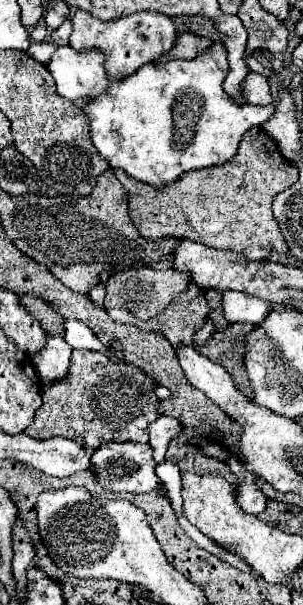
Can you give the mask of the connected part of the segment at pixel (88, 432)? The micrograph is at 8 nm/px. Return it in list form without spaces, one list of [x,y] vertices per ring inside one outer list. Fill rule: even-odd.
[[[73,350],[69,376],[41,390],[43,406],[35,412],[33,424],[25,428],[25,434],[37,440],[47,438],[69,438],[89,450],[95,450],[101,442],[147,442],[147,426],[159,416],[155,396],[155,384],[151,378],[124,359],[111,362],[103,352],[95,350]]]

